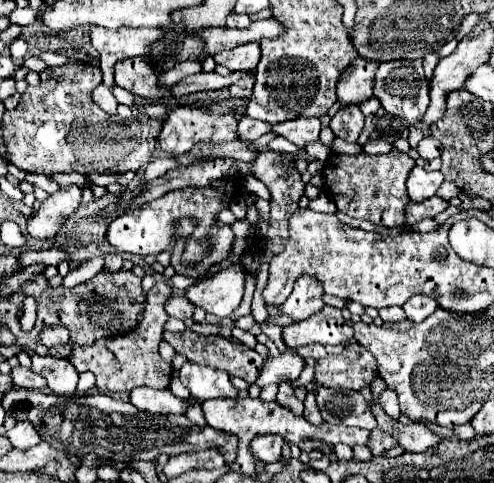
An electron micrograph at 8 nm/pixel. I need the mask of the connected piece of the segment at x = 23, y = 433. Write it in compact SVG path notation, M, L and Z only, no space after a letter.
M28 420L16 422L16 426L6 432L6 436L12 442L12 446L20 448L20 450L28 450L28 448L32 448L32 446L36 446L36 444L42 442L40 434L36 432L36 426L30 424Z

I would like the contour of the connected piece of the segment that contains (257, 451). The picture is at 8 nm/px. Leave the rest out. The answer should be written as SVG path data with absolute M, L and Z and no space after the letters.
M256 436L250 444L250 452L262 462L276 462L282 456L282 444L284 440L280 440L280 436Z

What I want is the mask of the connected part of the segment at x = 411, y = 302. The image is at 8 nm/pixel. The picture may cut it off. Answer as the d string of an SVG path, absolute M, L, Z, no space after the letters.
M412 296L404 304L406 318L408 320L414 320L414 322L426 320L436 308L438 308L438 302L434 298L430 298L430 296Z

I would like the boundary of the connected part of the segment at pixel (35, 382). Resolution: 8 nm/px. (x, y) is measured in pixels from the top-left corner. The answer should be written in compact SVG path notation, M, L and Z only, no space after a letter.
M22 366L12 368L10 376L12 376L12 382L14 382L16 388L26 388L26 390L42 390L42 388L46 388L46 380L40 374L36 374L32 370L26 370Z

